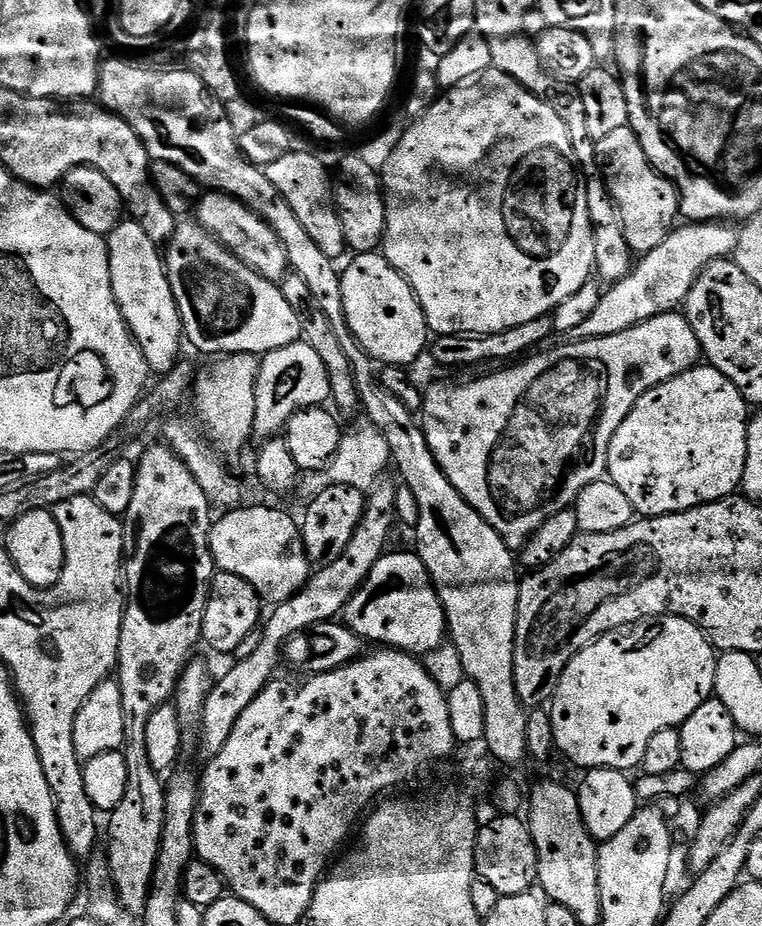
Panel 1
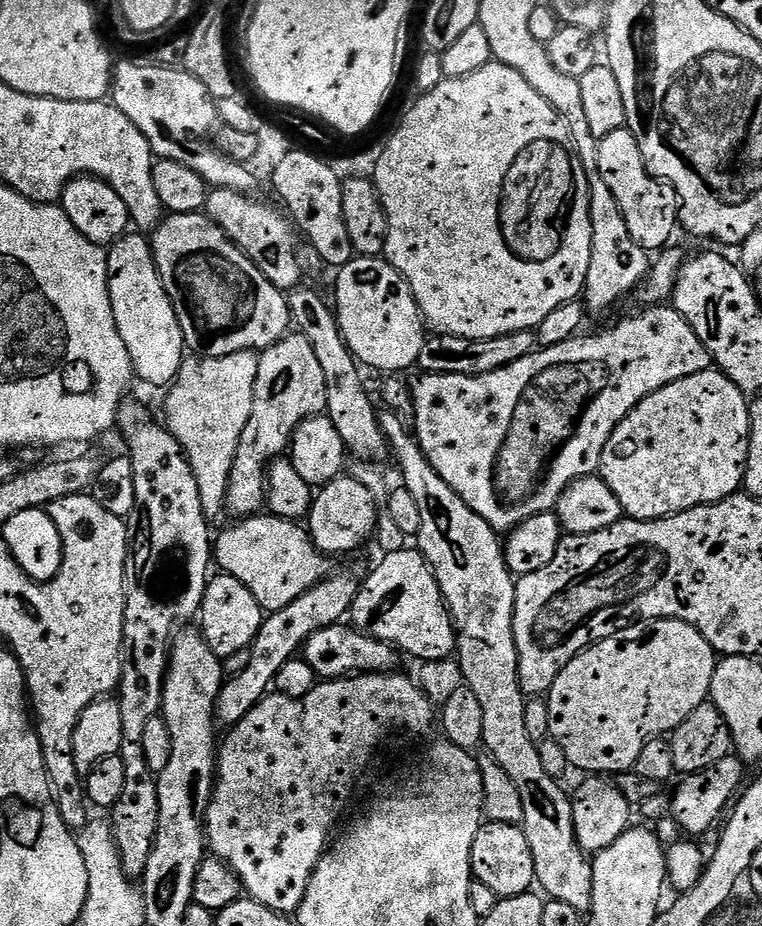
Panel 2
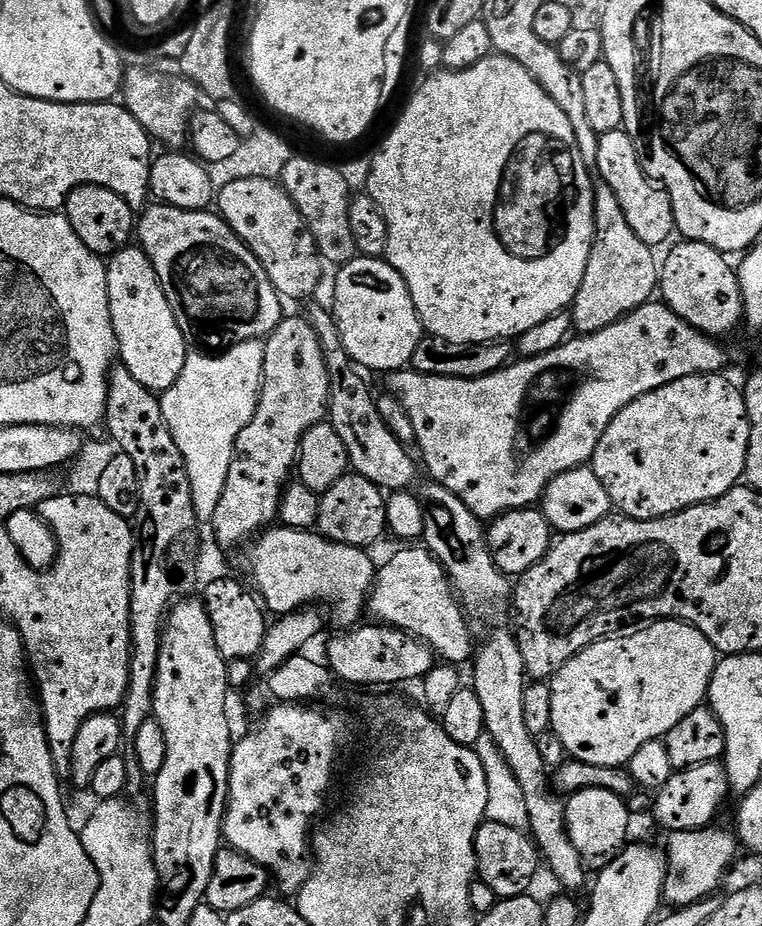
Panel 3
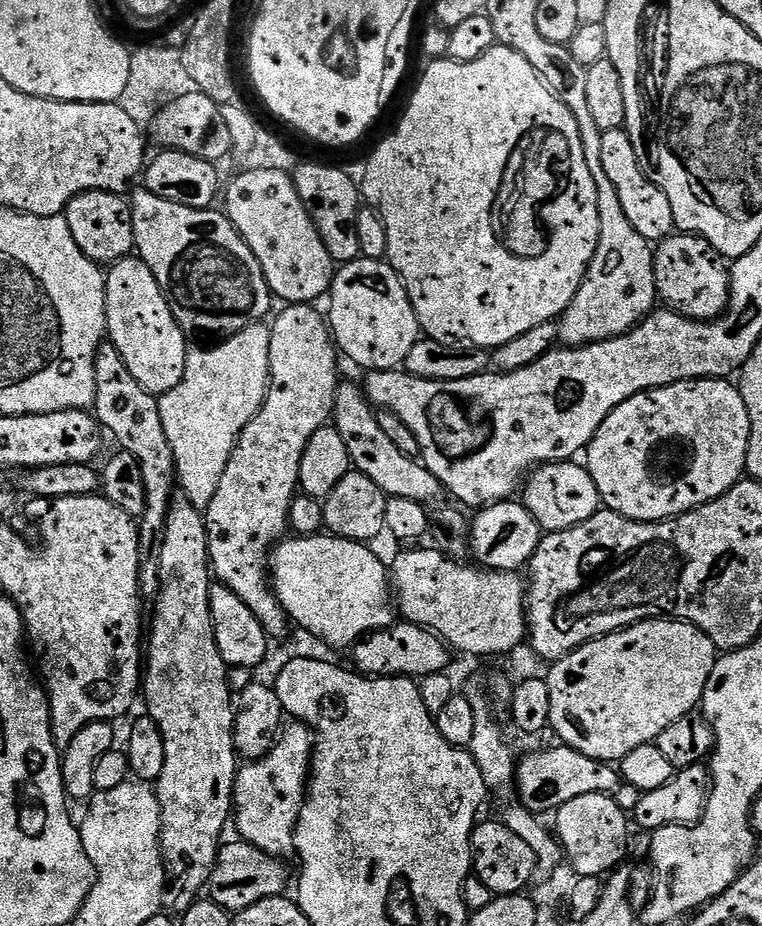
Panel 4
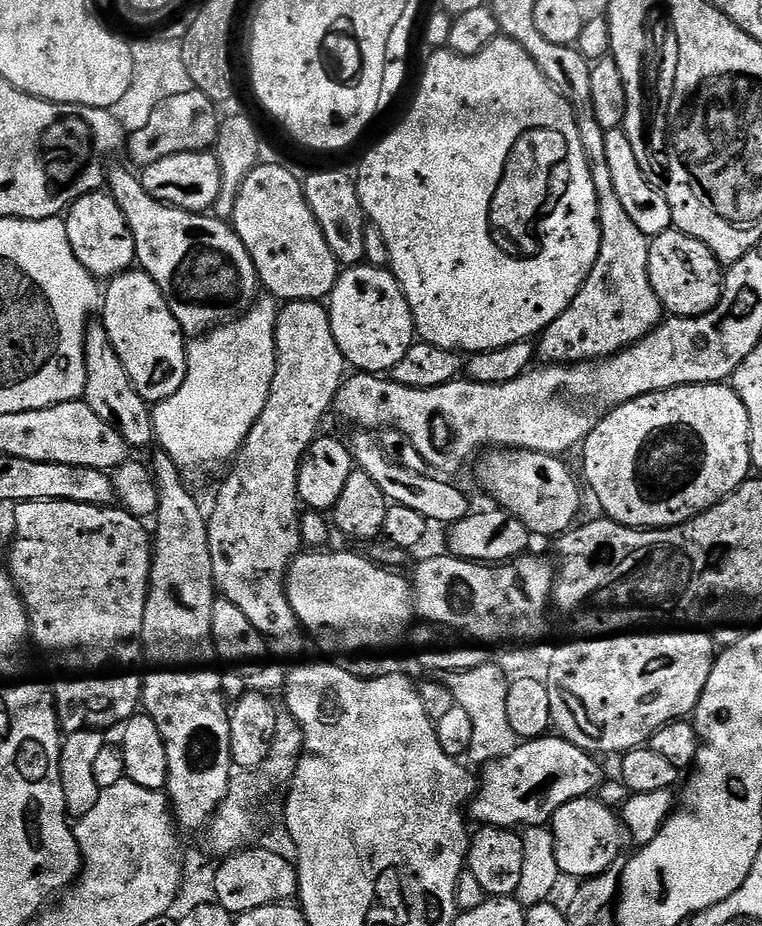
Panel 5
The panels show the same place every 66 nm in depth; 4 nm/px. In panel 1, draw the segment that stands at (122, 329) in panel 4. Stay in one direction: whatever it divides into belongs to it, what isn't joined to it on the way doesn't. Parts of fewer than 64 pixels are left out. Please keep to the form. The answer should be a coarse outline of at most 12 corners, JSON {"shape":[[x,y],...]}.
{"shape":[[139,222],[106,239],[110,282],[149,373],[181,359],[161,249]]}

